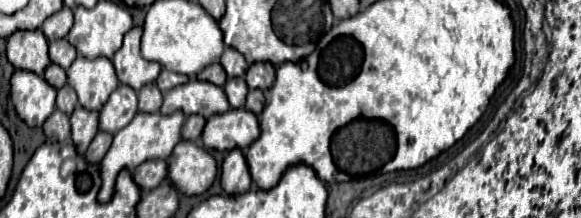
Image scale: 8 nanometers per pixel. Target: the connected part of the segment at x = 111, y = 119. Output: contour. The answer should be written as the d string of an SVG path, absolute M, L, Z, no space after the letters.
M118 85L118 89L110 95L110 99L100 111L100 131L114 135L124 125L128 125L136 113L138 113L136 91L128 85Z

